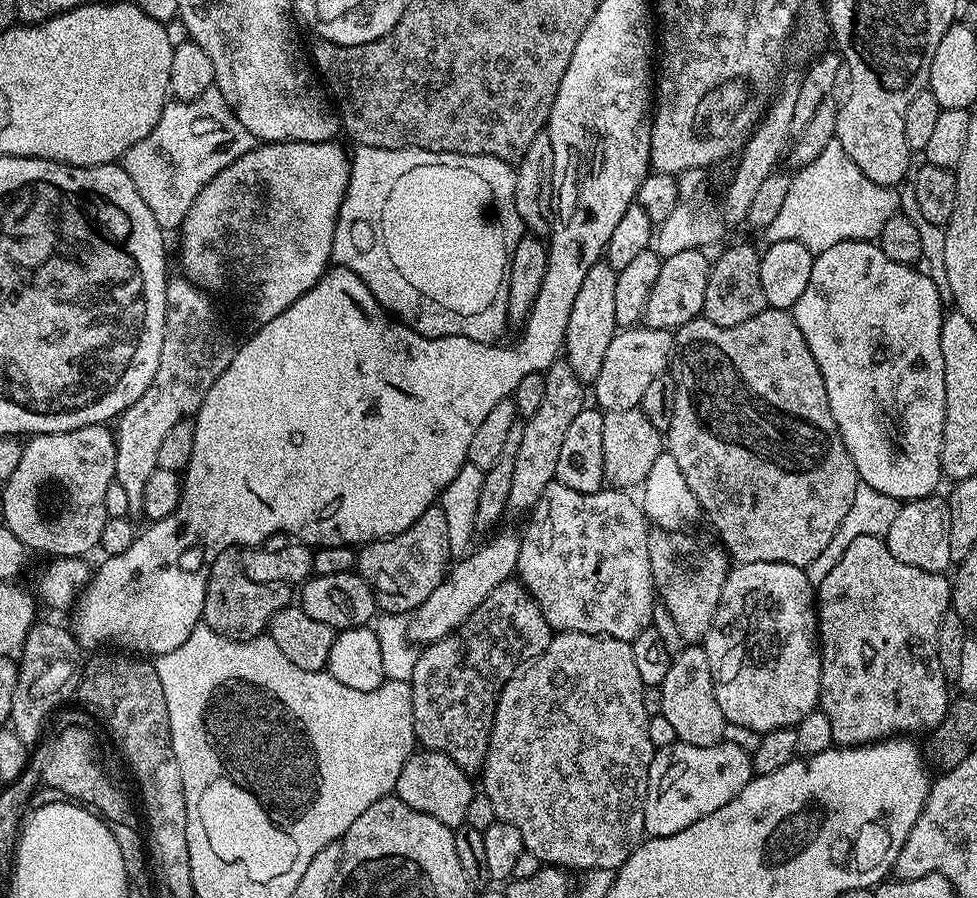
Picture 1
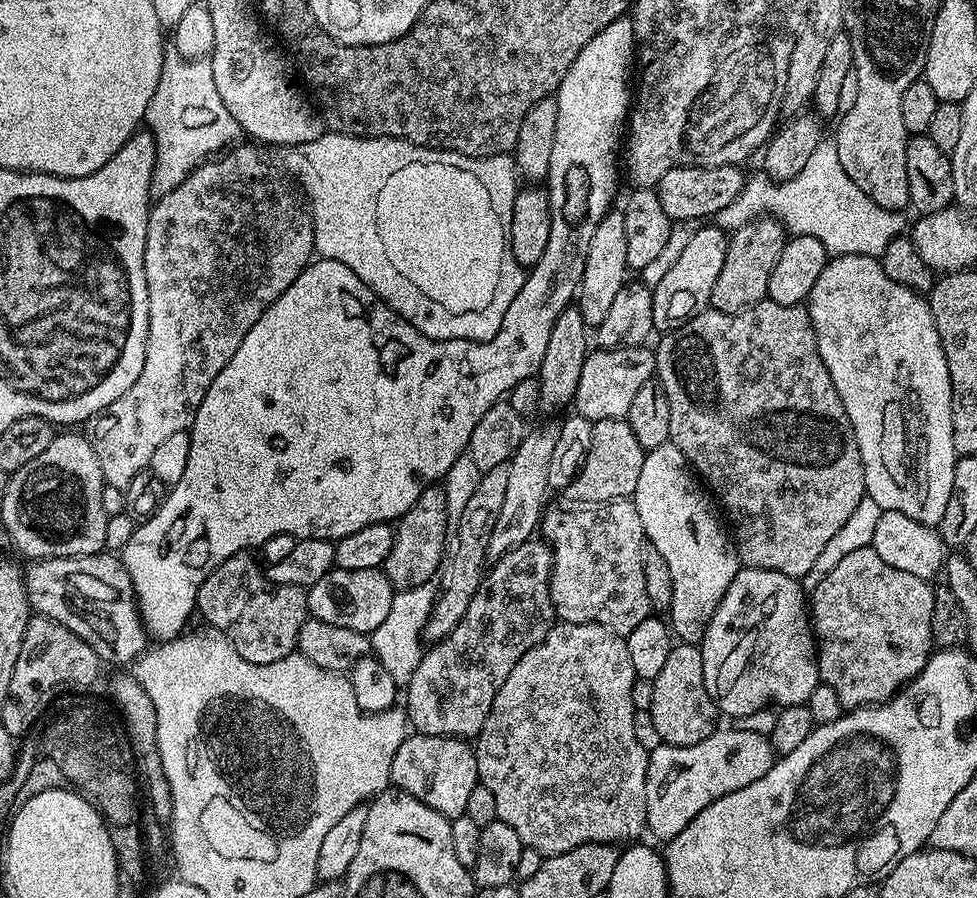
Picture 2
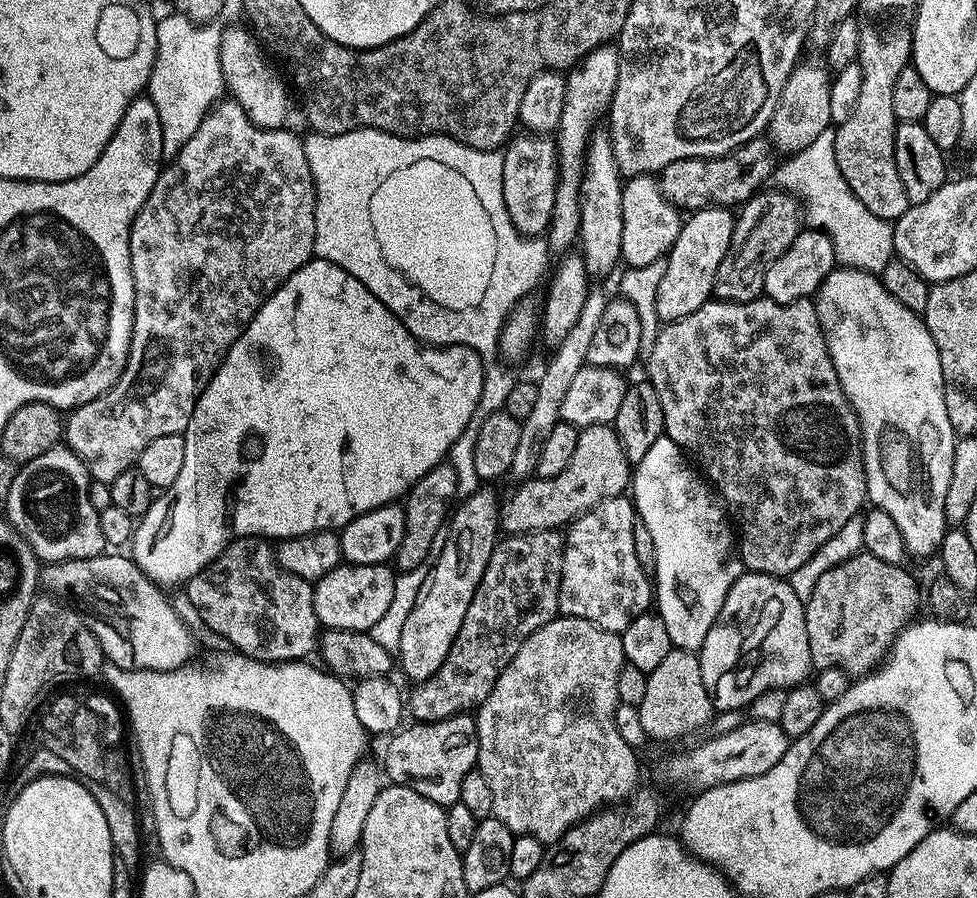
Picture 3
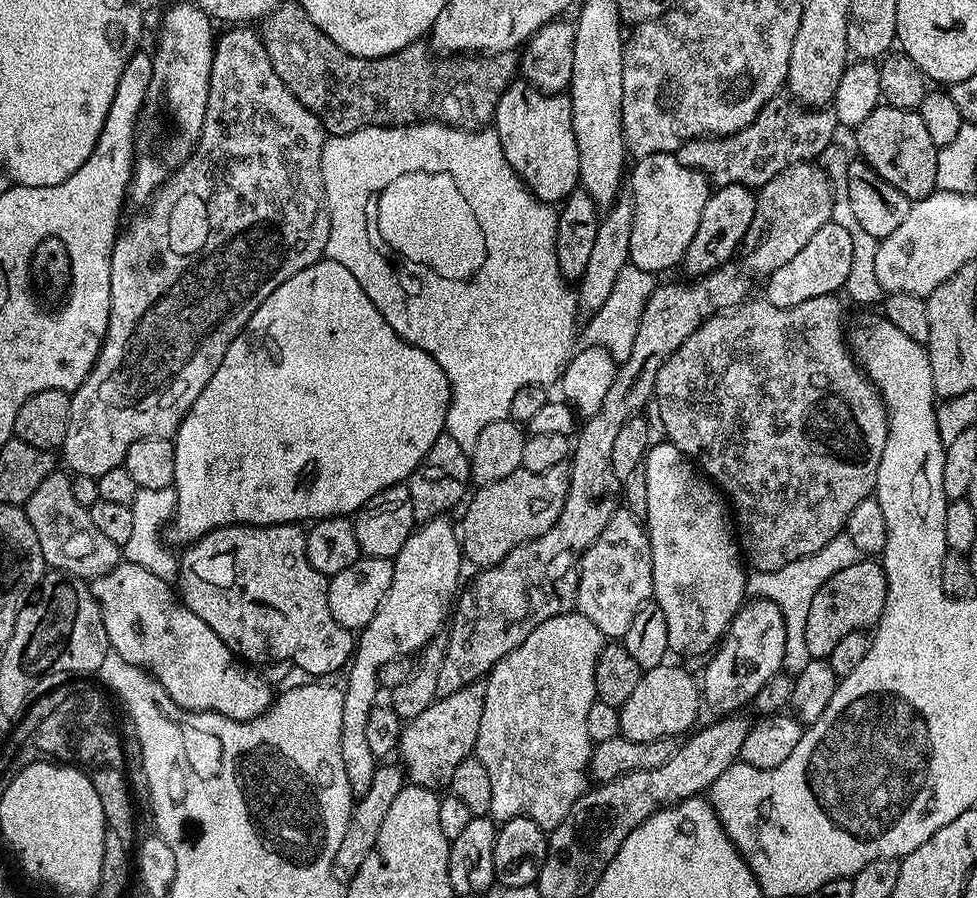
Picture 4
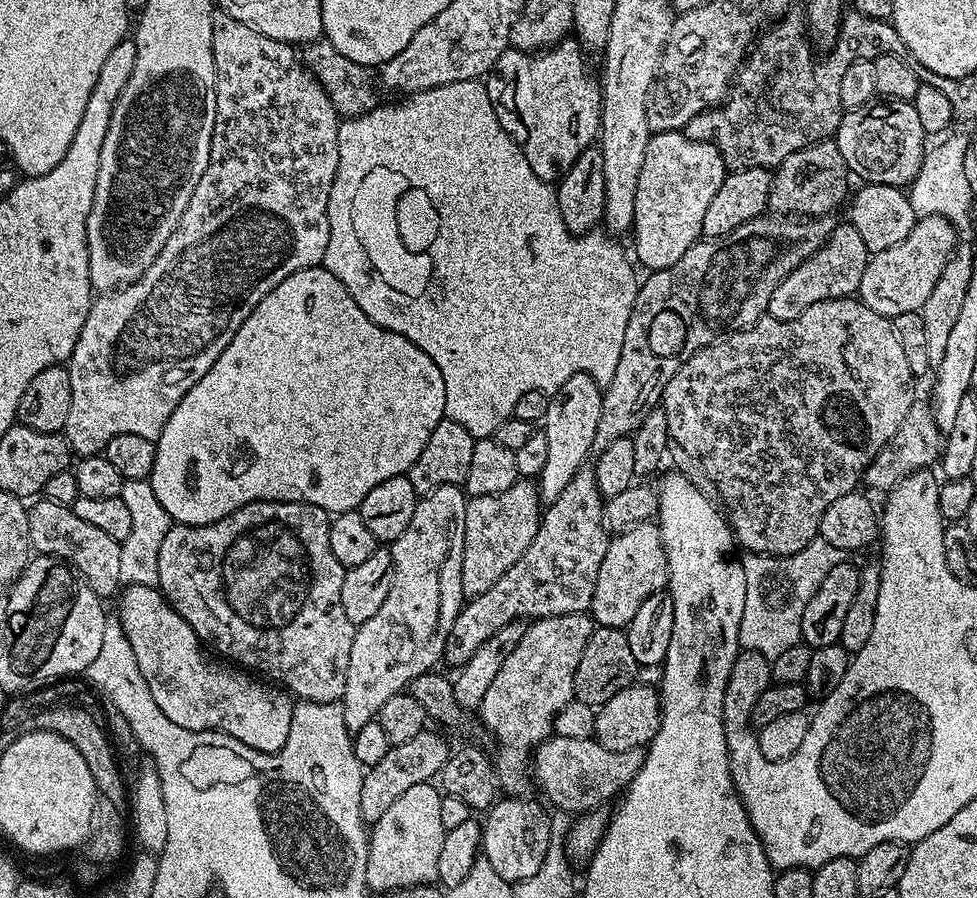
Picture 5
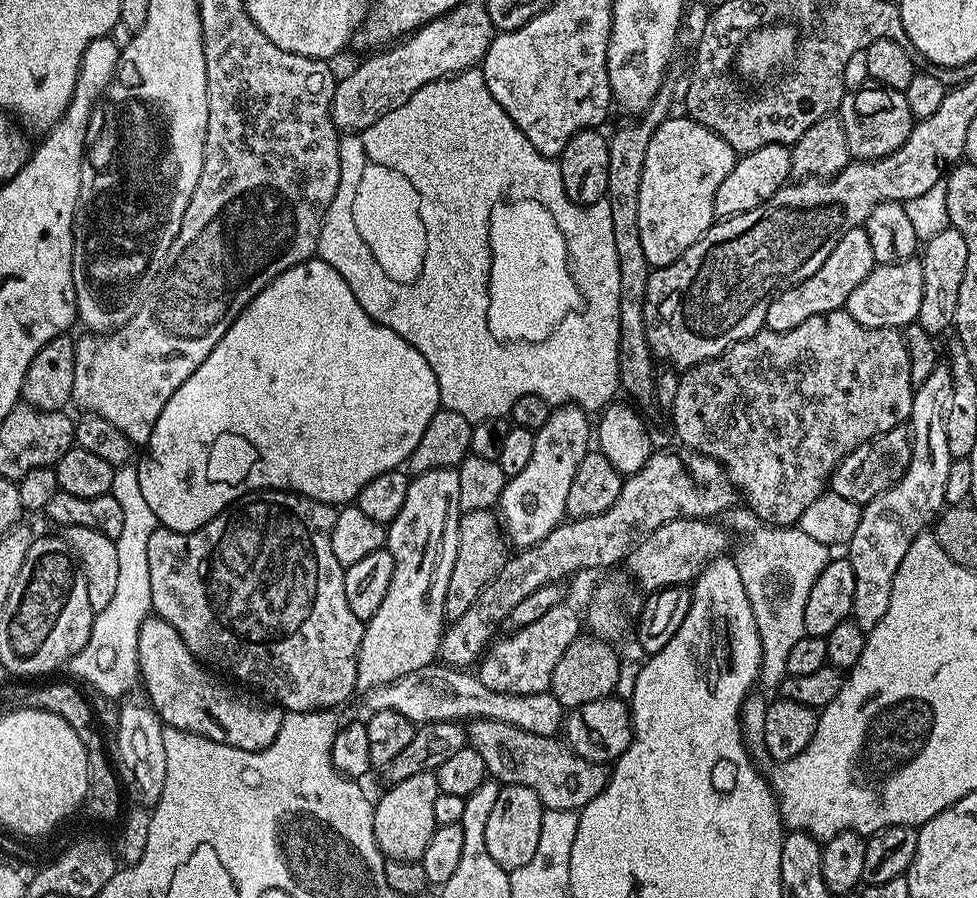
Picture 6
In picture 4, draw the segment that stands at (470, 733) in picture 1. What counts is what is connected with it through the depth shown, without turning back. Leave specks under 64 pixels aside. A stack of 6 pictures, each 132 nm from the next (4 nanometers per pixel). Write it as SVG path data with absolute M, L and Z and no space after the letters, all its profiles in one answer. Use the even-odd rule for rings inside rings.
M736 262L723 264L721 268L707 272L704 276L695 277L688 283L692 284L661 283L652 291L646 306L642 308L638 332L634 334L634 346L630 346L630 358L626 358L617 367L614 382L610 382L610 390L606 390L606 399L602 401L602 406L598 406L598 414L587 417L575 433L574 447L570 452L568 493L558 522L554 522L554 526L550 526L546 534L527 540L514 550L510 550L506 558L502 558L502 562L477 571L472 585L468 589L465 587L459 593L454 604L454 615L451 617L452 629L449 630L448 636L446 635L442 666L436 675L438 678L437 697L449 696L462 690L462 686L470 686L475 680L484 680L492 667L506 654L510 654L510 650L522 646L522 642L526 642L528 635L538 626L542 626L542 622L560 616L564 612L573 611L580 557L584 549L596 541L598 534L606 530L606 522L610 522L610 518L618 511L618 505L622 500L621 480L614 474L614 466L610 462L610 454L614 450L614 438L618 430L622 430L622 426L631 416L643 413L645 411L643 408L647 404L649 407L656 391L658 370L664 365L666 358L670 358L670 354L694 332L697 326L715 316L717 312L723 312L744 303L750 296L748 292L750 277Z

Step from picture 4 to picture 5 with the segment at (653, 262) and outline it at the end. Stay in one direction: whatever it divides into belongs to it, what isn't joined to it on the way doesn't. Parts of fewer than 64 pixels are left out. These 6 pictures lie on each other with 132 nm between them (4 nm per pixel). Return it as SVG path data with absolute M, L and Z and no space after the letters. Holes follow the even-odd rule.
M680 130L658 132L648 139L630 233L631 239L636 239L635 259L640 259L645 269L674 266L704 236L702 218L706 218L706 210L725 175L722 154L712 144L694 142Z

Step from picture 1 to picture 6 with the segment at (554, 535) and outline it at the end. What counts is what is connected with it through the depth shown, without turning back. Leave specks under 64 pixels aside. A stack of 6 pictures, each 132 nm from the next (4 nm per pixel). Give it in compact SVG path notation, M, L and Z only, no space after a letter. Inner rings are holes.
M707 519L671 520L658 526L658 530L654 530L629 551L626 565L631 579L644 590L673 588L676 584L691 585L709 562L721 559L727 553L724 551L728 548L729 533L717 524Z

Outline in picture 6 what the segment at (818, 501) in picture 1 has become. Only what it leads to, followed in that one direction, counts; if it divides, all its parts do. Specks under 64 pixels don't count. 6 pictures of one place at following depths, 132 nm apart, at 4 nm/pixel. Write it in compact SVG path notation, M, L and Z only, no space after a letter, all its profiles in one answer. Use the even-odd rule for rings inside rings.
M847 310L827 312L814 318L806 318L802 326L794 326L794 330L785 332L770 332L761 330L750 338L738 342L728 348L713 360L707 360L687 369L680 376L678 394L675 395L674 404L670 409L672 424L676 427L676 436L685 448L692 448L719 462L728 471L728 476L736 487L737 493L742 497L743 503L755 516L769 526L792 526L802 518L802 510L814 502L826 491L830 484L832 471L840 464L846 454L853 452L859 444L867 444L873 436L880 436L886 430L899 428L912 415L912 397L914 385L910 378L910 358L904 345L903 335L894 328L867 328L858 322Z

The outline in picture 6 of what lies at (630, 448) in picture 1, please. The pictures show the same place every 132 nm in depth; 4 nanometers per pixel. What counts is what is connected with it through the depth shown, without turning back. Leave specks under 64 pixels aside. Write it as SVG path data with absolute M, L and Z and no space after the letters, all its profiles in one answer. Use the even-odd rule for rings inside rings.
M470 510L460 517L458 526L458 558L454 558L454 570L450 573L450 586L446 590L446 606L444 615L449 621L462 618L474 602L478 602L478 594L502 570L510 555L504 549L506 537L497 513L492 510Z

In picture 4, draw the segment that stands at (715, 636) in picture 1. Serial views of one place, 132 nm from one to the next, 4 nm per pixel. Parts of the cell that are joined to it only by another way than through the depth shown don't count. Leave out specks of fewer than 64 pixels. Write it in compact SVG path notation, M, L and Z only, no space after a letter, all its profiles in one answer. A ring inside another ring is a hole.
M751 599L741 605L739 611L733 613L731 622L725 627L724 638L702 676L701 693L705 707L714 712L713 715L731 715L744 705L749 705L754 694L762 688L763 683L776 676L783 669L782 662L785 652L785 620L778 606L769 600Z

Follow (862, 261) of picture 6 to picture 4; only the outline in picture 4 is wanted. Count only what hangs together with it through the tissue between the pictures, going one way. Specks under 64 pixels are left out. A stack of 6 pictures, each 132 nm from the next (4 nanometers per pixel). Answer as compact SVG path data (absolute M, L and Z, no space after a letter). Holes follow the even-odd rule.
M831 222L824 224L813 234L810 242L806 242L806 246L802 246L802 250L790 258L790 262L778 266L778 270L767 276L766 299L774 306L789 308L809 298L839 293L850 275L850 262L854 262L854 240L850 238L850 230Z

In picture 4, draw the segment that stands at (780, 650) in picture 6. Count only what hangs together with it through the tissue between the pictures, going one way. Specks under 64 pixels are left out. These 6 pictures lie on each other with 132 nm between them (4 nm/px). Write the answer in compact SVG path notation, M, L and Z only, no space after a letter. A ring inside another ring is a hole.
M841 534L830 538L822 550L814 550L814 554L806 554L806 558L798 558L798 562L786 562L782 570L769 572L753 571L747 577L748 596L757 600L769 600L778 606L785 620L785 652L782 667L789 675L800 673L812 658L806 645L806 618L810 614L810 602L814 602L814 594L822 590L822 582L826 578L834 578L838 570L846 570L846 566L854 566L854 562L862 559L858 546L854 546L854 538Z

